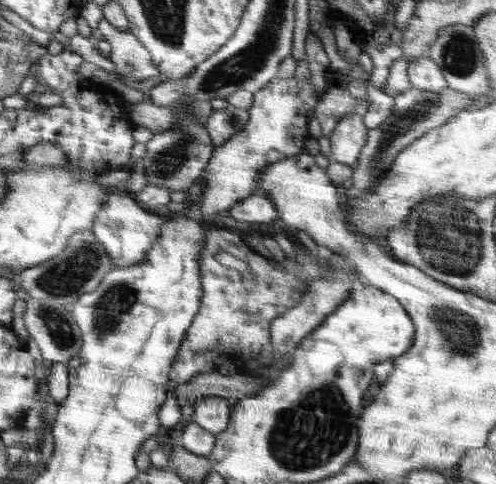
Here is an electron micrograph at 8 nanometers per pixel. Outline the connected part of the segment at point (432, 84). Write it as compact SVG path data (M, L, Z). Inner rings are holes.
M428 56L410 61L407 72L411 86L419 91L424 90L430 93L437 93L447 88L443 73Z

